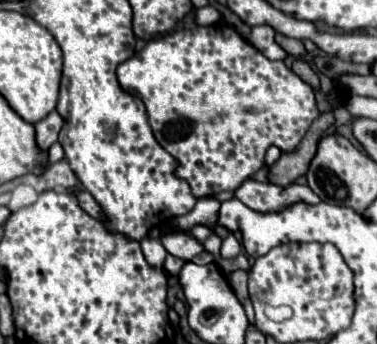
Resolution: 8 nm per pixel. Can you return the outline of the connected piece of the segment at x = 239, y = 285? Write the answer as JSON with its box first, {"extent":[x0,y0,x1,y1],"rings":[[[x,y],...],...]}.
{"extent":[229,270,255,324],"rings":[[[233,270],[233,272],[229,272],[229,282],[231,282],[235,294],[239,296],[239,302],[243,304],[243,308],[245,308],[245,312],[247,312],[247,318],[249,318],[251,324],[253,324],[255,316],[253,316],[251,300],[249,300],[249,296],[247,296],[247,272],[245,272],[245,270]]]}

